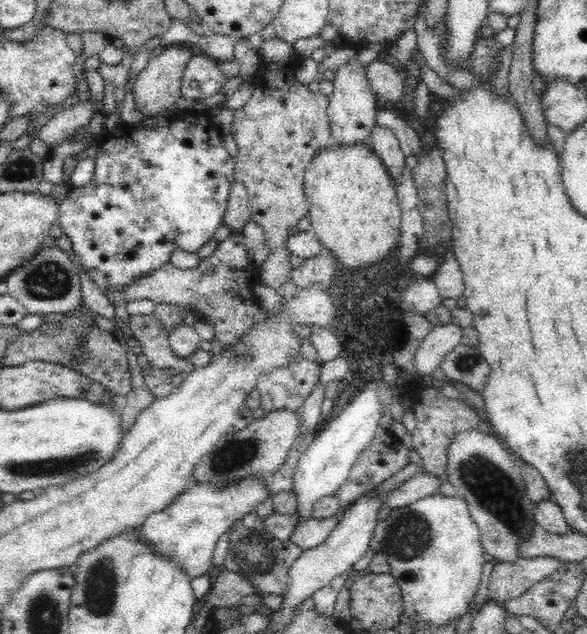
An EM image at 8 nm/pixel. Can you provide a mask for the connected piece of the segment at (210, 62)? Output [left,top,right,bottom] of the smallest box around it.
[181,53,228,99]

